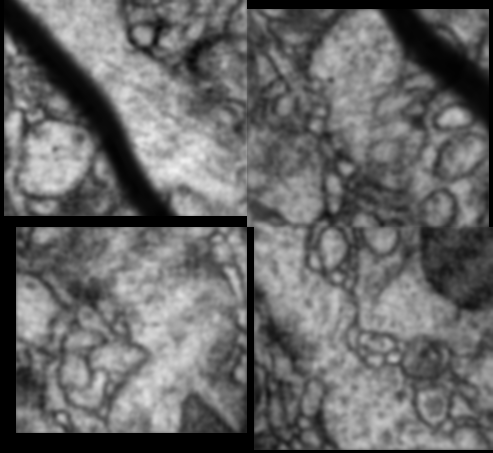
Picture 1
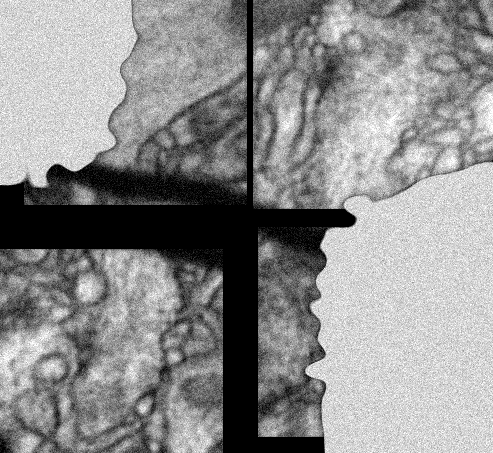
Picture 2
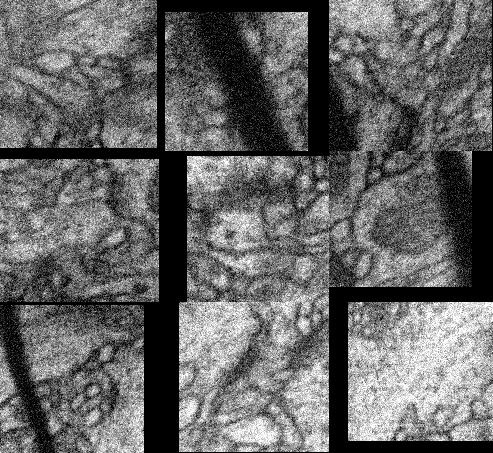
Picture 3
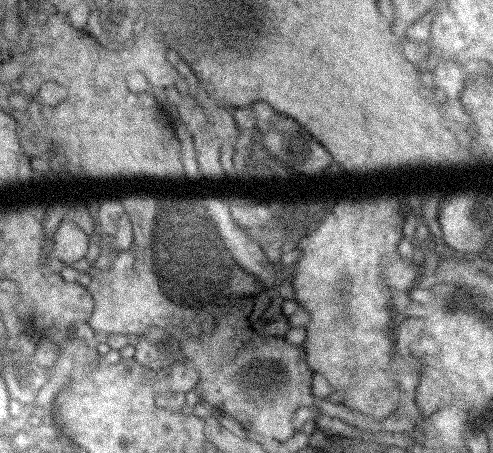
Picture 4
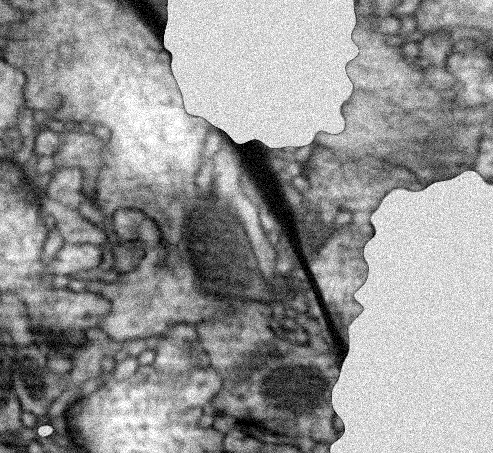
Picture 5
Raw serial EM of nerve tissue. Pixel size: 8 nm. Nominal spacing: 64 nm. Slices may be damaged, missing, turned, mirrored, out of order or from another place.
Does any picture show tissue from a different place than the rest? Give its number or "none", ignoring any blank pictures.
none

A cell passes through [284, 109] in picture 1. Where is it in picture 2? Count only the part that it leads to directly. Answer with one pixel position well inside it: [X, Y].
[198, 329]

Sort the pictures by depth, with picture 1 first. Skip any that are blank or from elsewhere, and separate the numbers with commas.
1, 2, 4, 5, 3

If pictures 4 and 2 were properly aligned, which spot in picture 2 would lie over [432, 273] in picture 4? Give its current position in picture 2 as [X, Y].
[56, 286]

